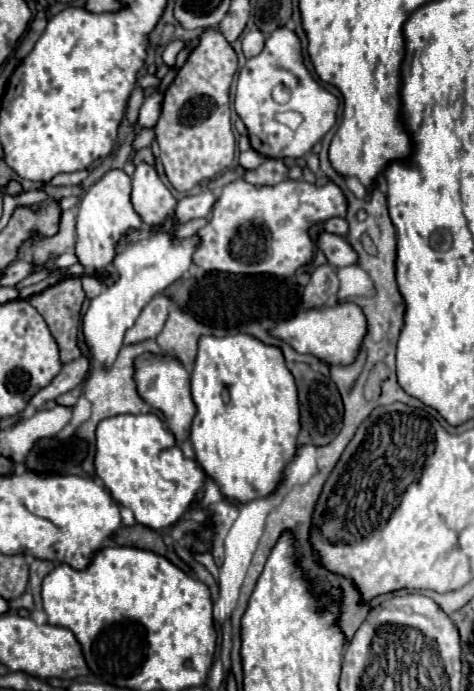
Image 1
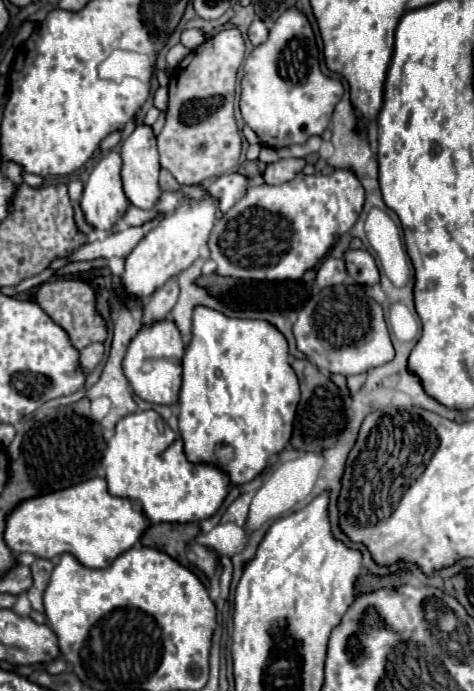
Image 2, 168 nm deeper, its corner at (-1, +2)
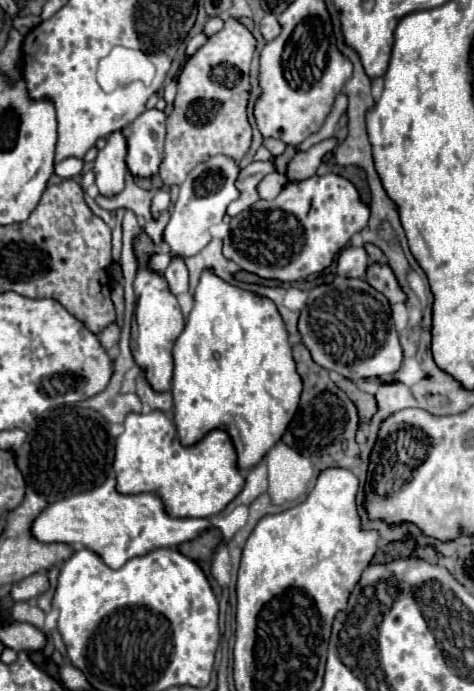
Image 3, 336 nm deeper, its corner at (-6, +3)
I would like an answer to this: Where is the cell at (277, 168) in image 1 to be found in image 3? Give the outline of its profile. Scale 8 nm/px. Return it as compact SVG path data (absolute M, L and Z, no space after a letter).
M330 138L330 140L324 140L324 142L316 144L316 146L312 146L306 152L298 152L288 164L288 170L286 170L288 180L290 182L300 182L300 180L306 180L306 178L314 176L316 168L322 162L322 156L326 152L330 152L334 146L336 146L336 142L334 142L334 138Z

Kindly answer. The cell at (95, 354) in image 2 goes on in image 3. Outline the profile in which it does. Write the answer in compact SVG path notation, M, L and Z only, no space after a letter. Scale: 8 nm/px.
M116 324L106 326L106 330L102 330L102 332L98 334L98 340L100 340L100 344L102 344L106 350L110 350L110 348L116 346L118 340L120 340L120 328L118 328Z

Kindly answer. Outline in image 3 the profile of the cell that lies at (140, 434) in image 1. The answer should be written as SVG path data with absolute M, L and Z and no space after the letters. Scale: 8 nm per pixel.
M160 410L126 416L124 432L116 440L116 456L112 468L116 472L116 490L120 494L156 492L164 502L166 514L172 518L208 518L220 514L244 486L244 476L236 468L236 452L232 440L224 430L212 430L198 444L186 448L178 440L174 422L170 422Z

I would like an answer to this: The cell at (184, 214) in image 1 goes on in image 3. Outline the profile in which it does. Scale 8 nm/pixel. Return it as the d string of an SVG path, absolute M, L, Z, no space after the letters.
M270 160L268 162L252 162L240 170L240 174L236 178L236 188L238 188L240 196L228 206L228 216L240 214L242 210L250 208L260 198L258 196L258 184L270 172L274 172Z

